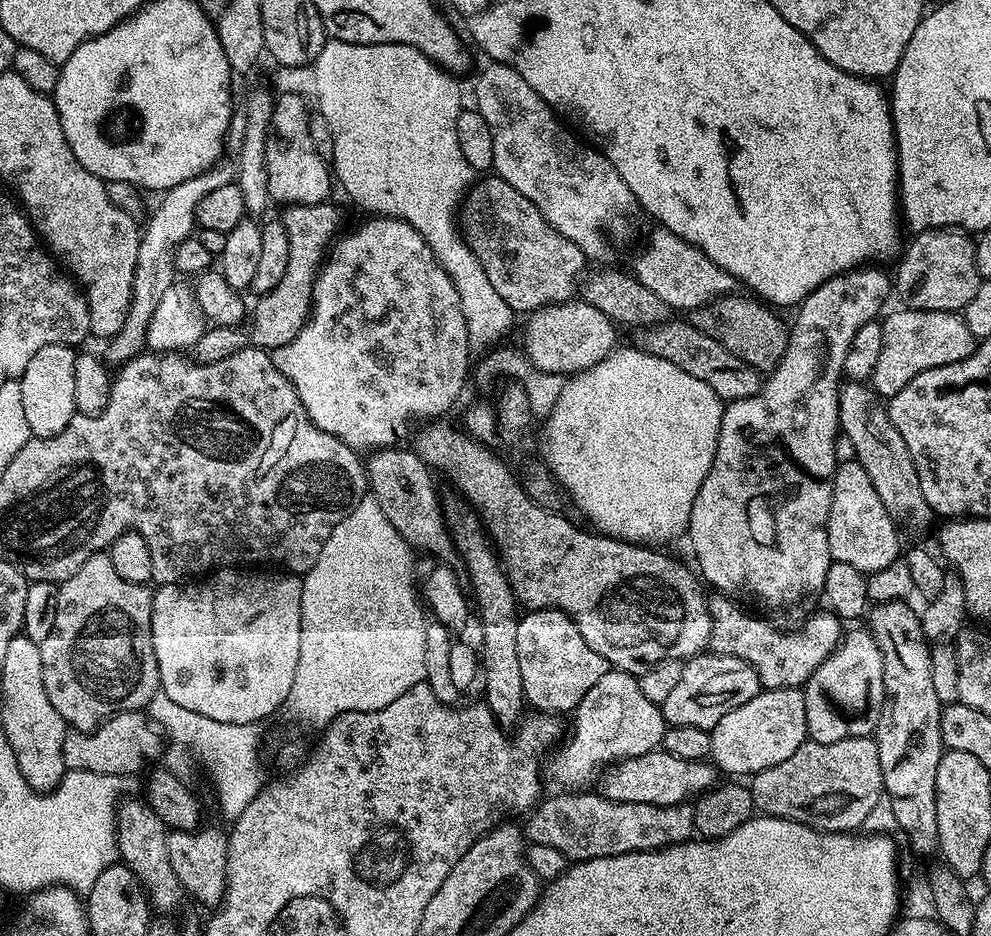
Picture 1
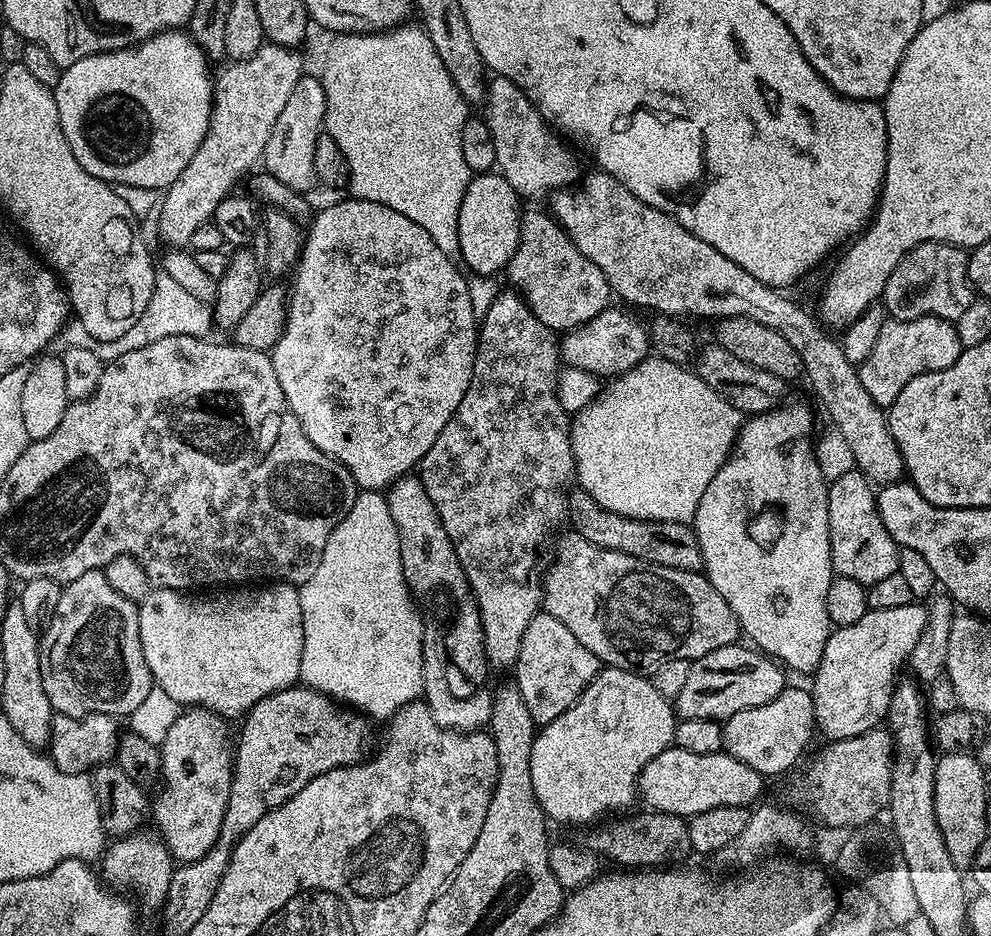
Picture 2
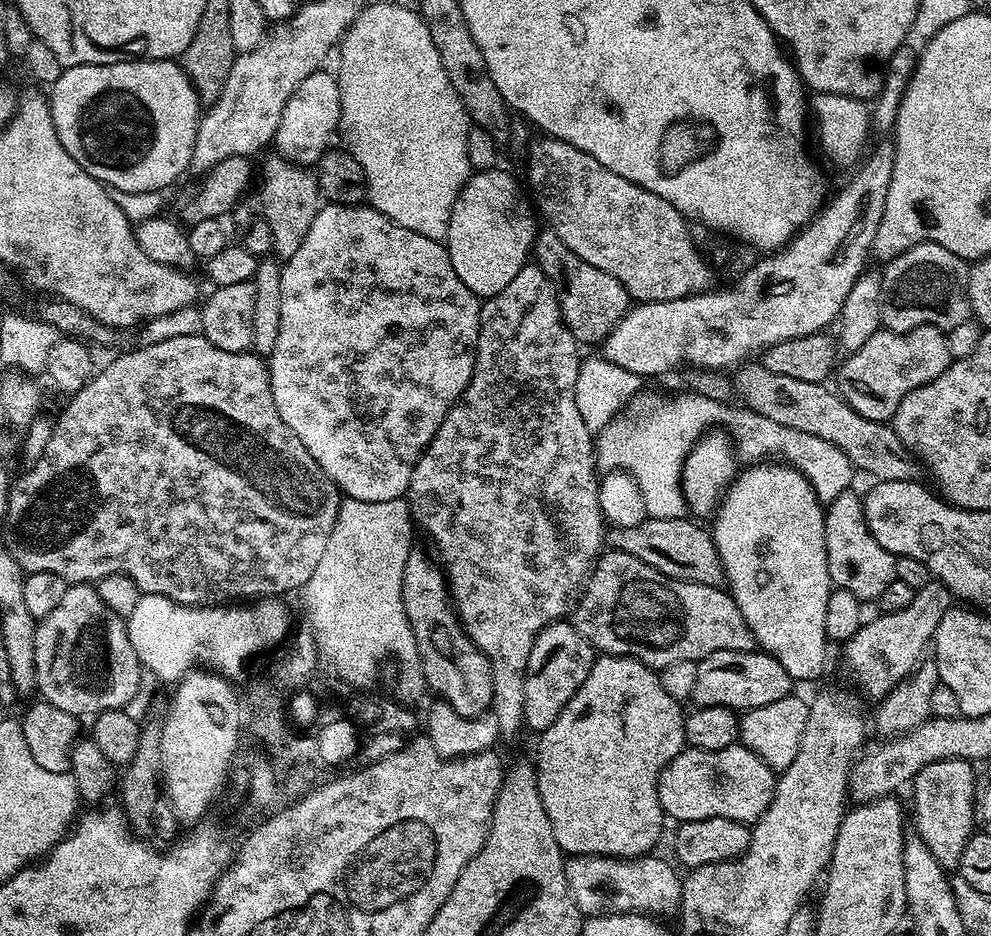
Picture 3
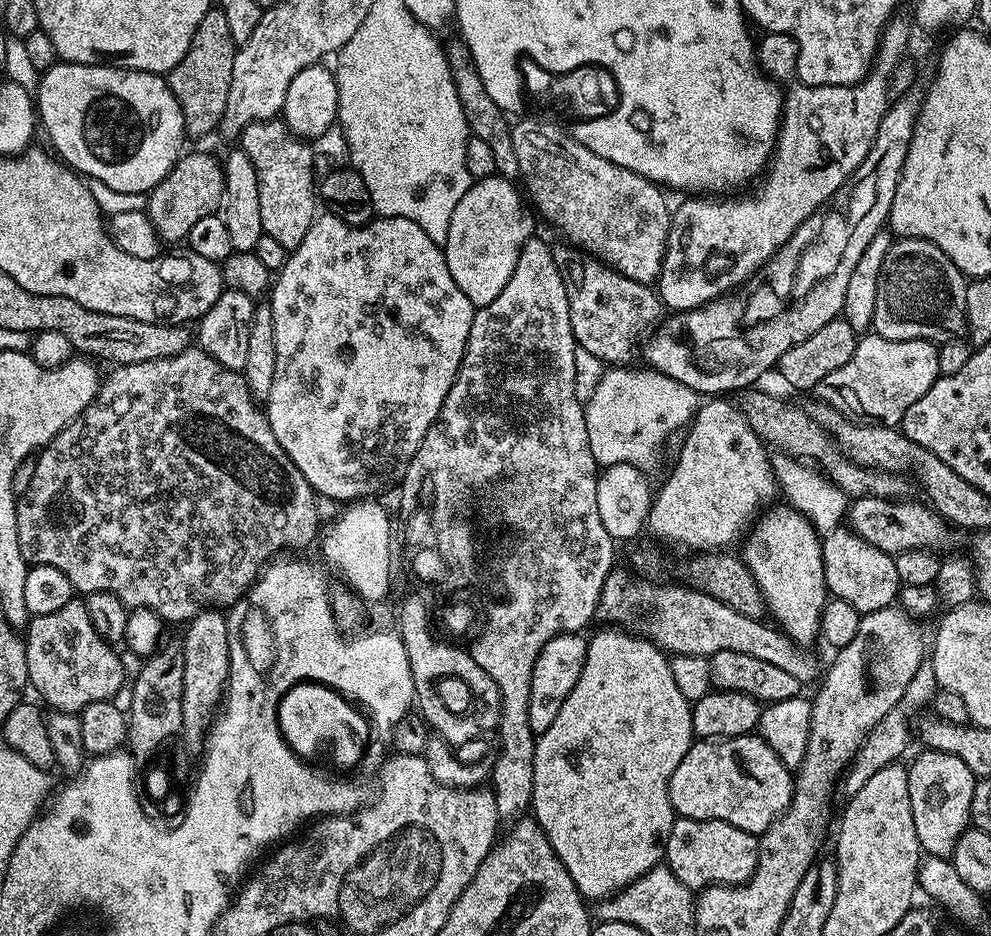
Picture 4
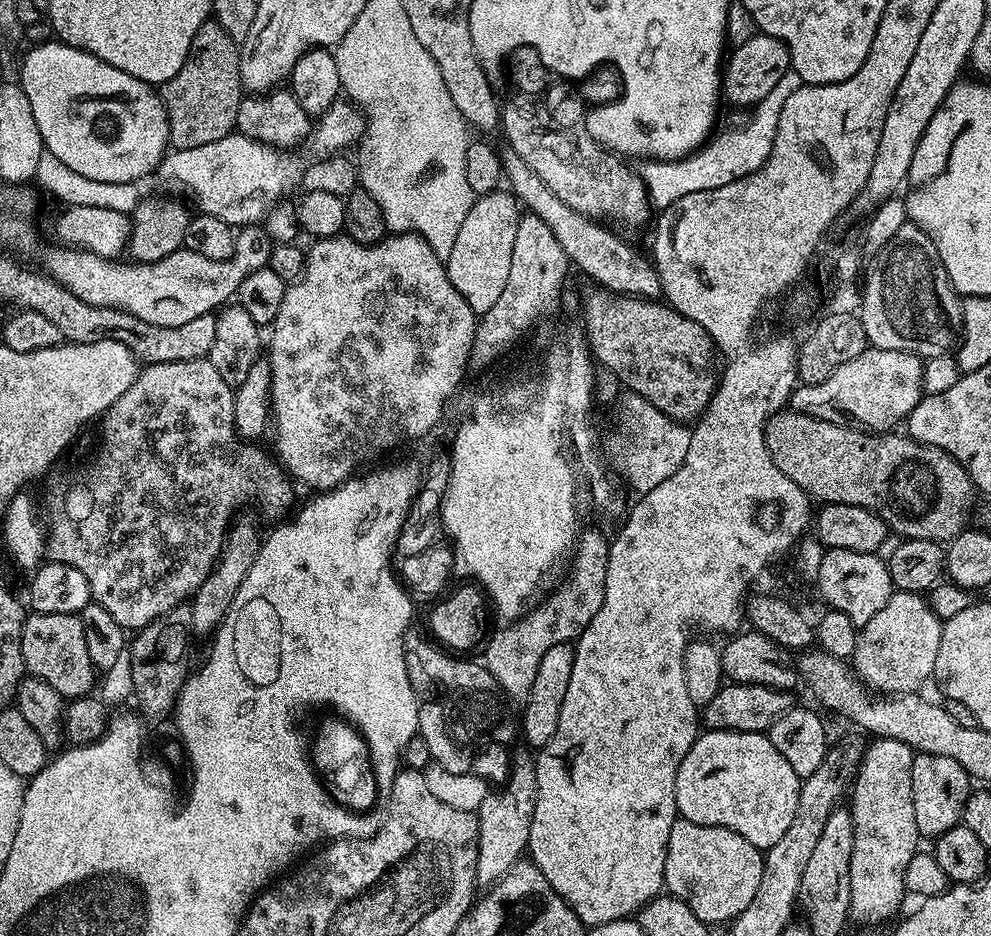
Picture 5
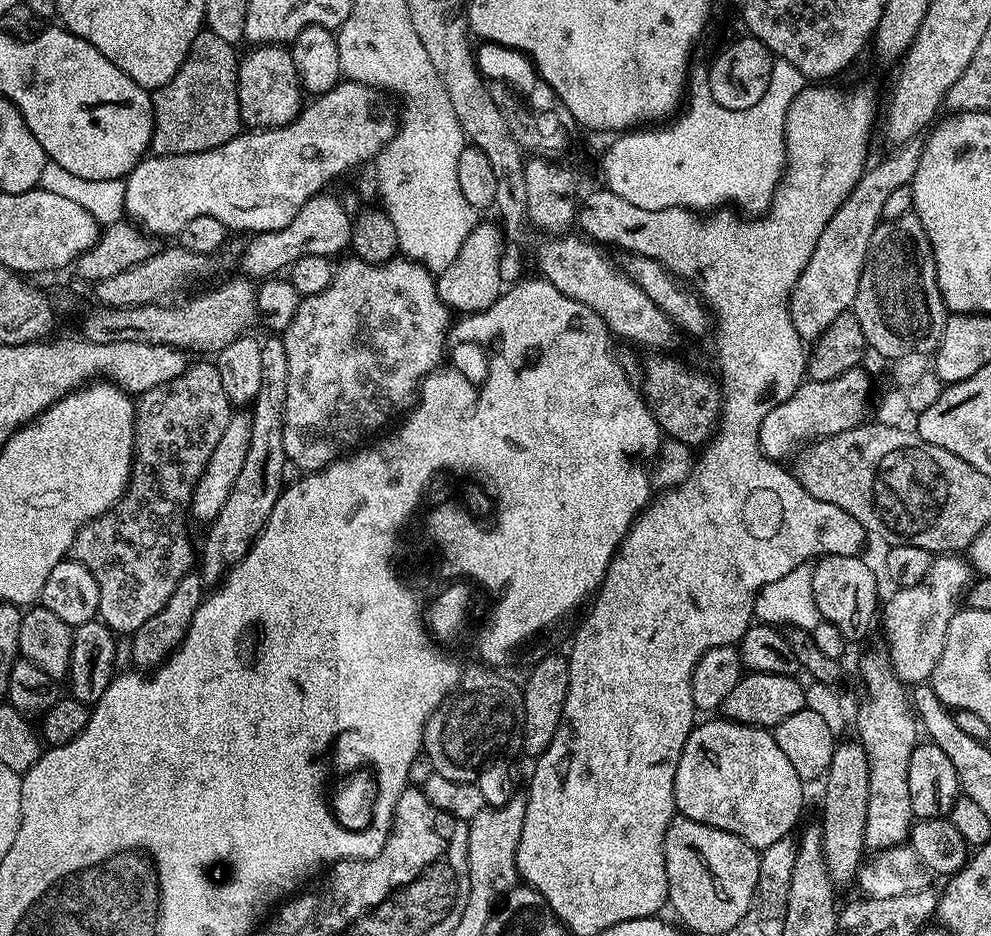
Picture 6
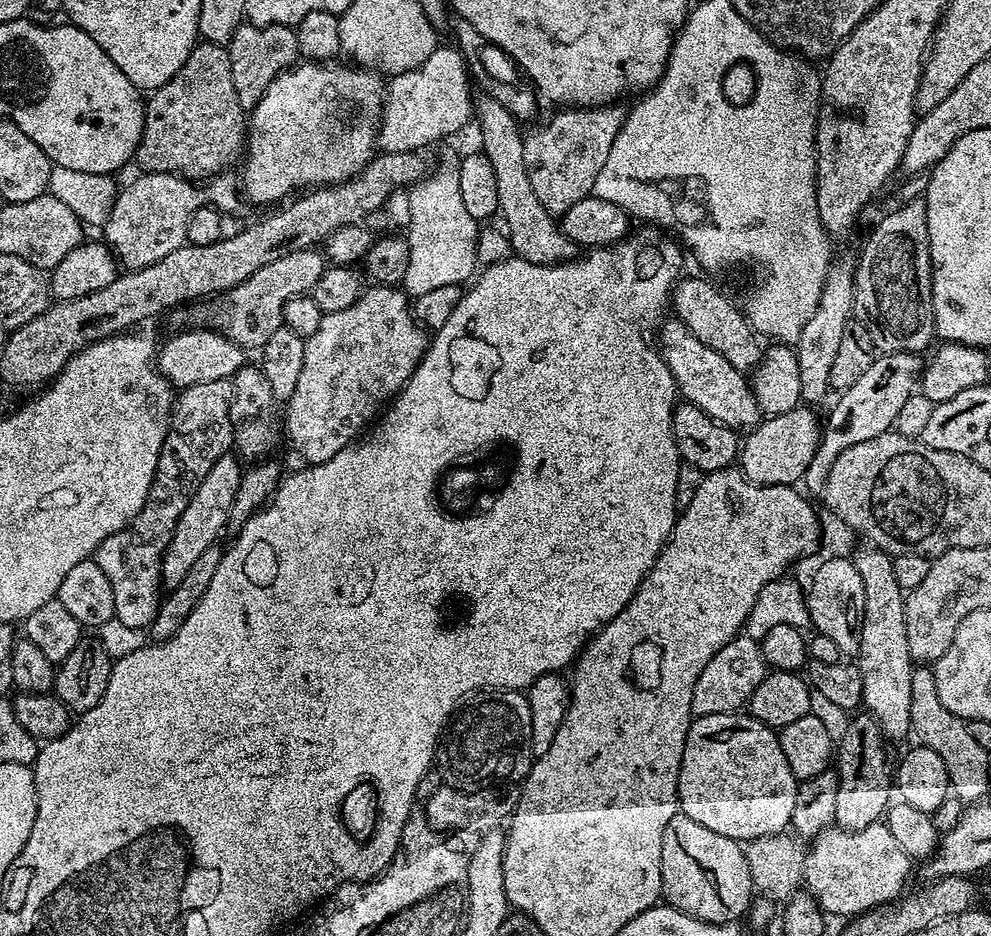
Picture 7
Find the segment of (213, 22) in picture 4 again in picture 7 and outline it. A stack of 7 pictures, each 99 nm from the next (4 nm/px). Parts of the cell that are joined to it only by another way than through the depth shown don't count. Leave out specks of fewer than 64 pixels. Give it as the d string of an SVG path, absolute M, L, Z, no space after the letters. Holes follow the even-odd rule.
M197 43L190 58L166 82L147 97L144 106L144 129L140 144L136 148L135 163L141 164L144 172L174 172L193 182L203 181L219 173L227 164L241 159L246 148L246 110L238 102L234 91L234 74L230 74L230 54L222 44Z

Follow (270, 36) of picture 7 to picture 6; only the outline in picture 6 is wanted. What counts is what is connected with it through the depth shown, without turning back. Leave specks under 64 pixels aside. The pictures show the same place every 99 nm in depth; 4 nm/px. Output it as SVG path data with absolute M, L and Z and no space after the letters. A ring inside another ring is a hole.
M262 44L240 56L238 102L240 119L249 129L284 128L302 111L302 89L291 51L283 44Z

